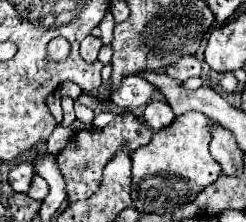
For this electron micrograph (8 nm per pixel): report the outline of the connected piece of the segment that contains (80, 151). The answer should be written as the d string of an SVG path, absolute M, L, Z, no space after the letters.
M126 112L124 118L116 118L114 122L110 122L100 134L90 136L88 132L80 132L76 134L68 146L60 152L60 156L56 158L56 164L64 176L66 182L66 194L68 194L68 202L74 204L78 200L90 198L100 182L102 182L102 170L104 166L110 162L110 158L114 158L114 154L124 146L128 148L128 152L134 152L142 146L146 146L152 138L152 130L148 130L132 112Z

